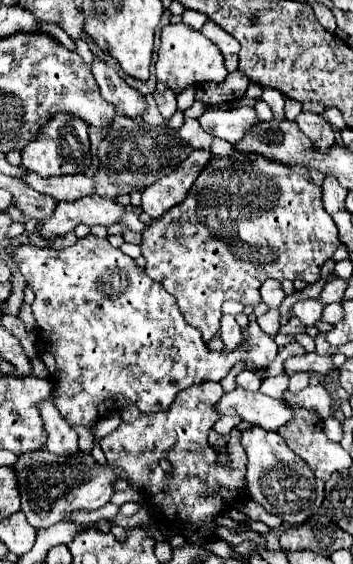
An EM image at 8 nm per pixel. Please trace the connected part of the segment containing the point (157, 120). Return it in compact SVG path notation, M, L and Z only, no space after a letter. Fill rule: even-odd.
M149 94L148 96L144 97L144 100L147 104L147 109L140 119L144 120L148 126L165 126L168 120L160 114L153 95Z

